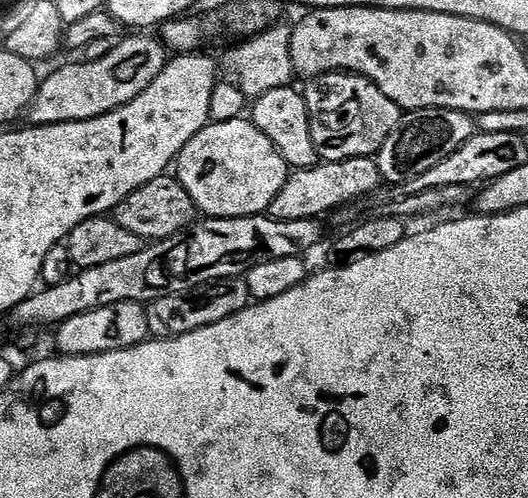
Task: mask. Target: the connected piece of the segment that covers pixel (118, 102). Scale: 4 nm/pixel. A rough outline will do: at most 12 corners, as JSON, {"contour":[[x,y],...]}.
{"contour":[[154,35],[120,39],[105,58],[44,75],[38,126],[125,106],[163,72]]}

